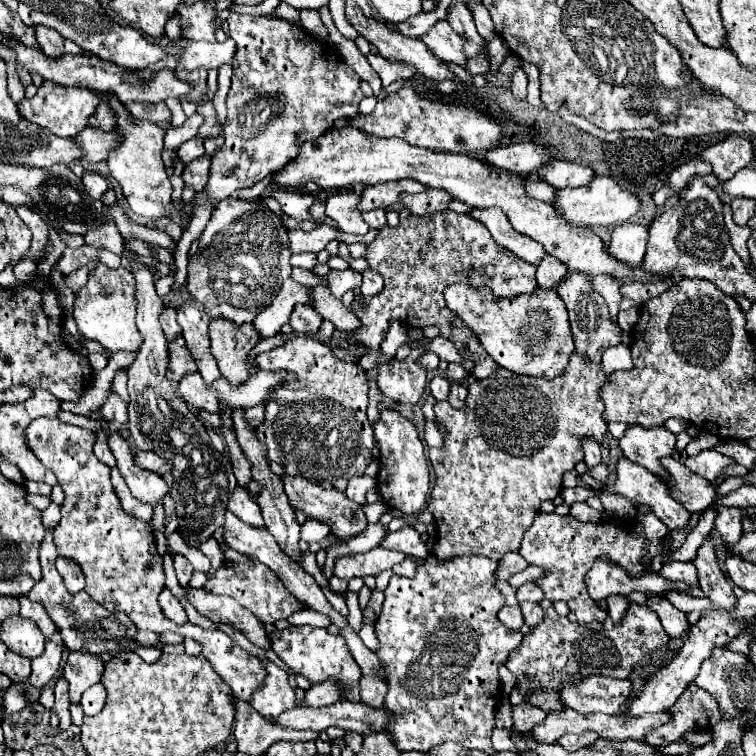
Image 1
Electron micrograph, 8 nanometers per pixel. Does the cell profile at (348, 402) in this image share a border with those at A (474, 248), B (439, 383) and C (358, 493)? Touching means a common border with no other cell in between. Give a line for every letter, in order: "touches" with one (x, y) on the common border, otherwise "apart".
A: touches (361, 367)
B: apart
C: touches (351, 479)

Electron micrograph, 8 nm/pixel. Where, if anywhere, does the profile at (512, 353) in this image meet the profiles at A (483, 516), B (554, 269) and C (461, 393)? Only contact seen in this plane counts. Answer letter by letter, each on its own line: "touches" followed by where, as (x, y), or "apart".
A: touches (538, 376)
B: touches (547, 288)
C: apart

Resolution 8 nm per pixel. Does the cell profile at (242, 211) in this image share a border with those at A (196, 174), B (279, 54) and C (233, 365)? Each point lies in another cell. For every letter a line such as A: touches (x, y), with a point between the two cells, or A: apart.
A: apart
B: touches (224, 198)
C: touches (230, 320)

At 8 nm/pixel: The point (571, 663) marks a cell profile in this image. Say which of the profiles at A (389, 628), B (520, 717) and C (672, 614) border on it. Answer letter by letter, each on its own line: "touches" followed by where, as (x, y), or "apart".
A: touches (513, 649)
B: touches (536, 706)
C: touches (659, 620)

